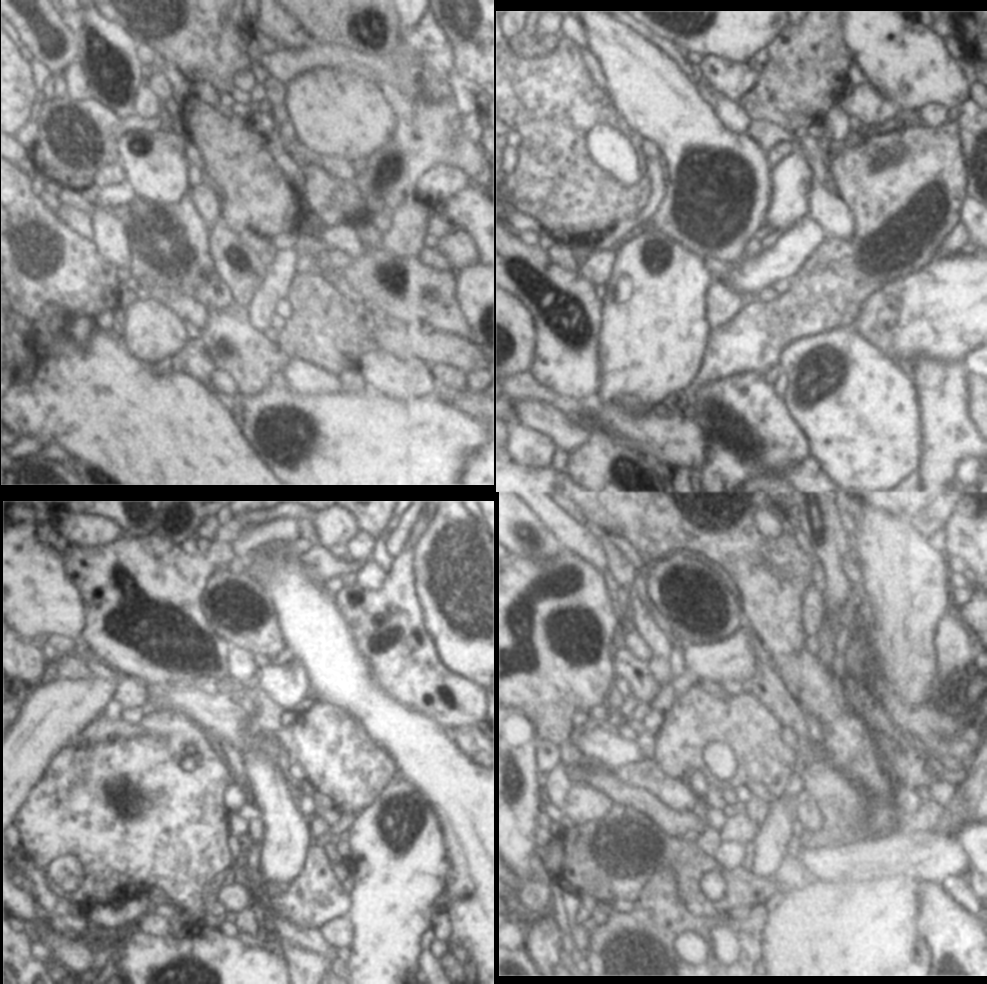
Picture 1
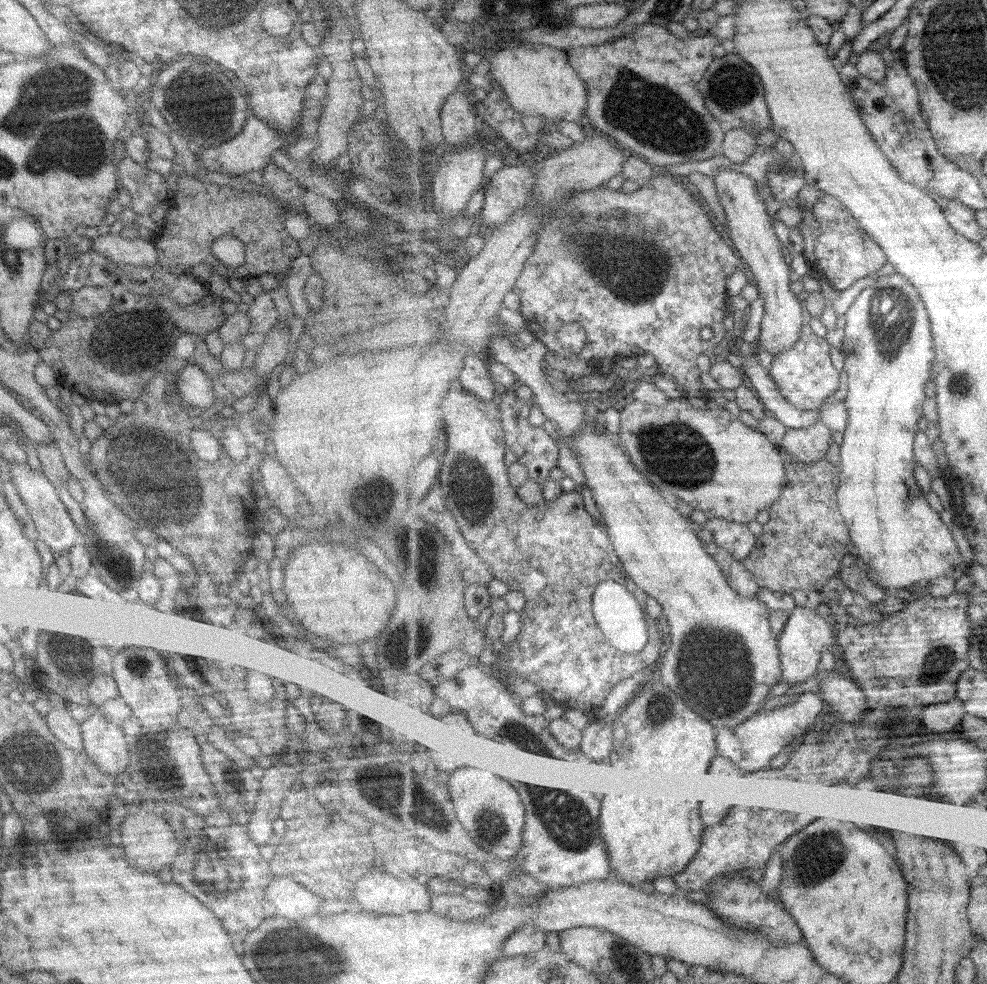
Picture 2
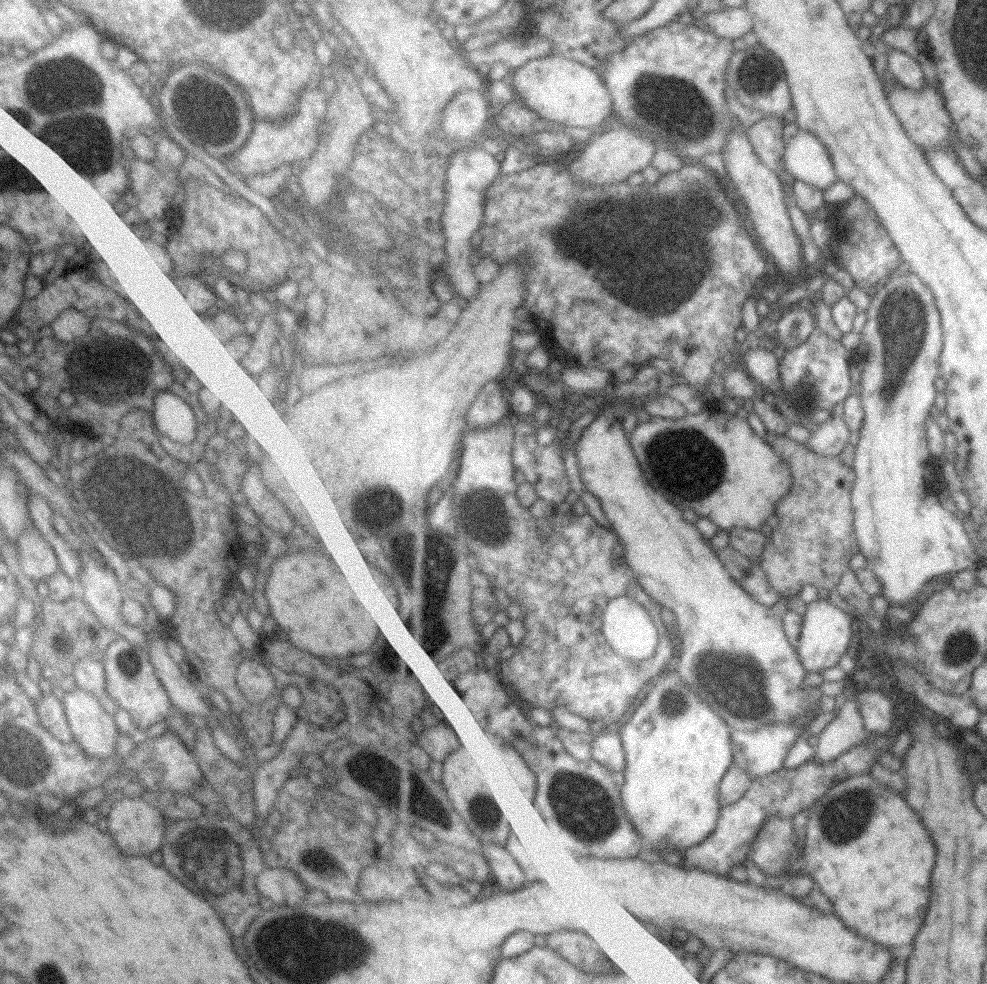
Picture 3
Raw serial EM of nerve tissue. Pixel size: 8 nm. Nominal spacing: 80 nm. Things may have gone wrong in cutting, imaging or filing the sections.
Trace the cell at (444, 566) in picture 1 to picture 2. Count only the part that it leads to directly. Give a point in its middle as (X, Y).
(952, 54)

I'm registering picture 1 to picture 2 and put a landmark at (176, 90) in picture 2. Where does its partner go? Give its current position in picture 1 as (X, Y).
(672, 584)

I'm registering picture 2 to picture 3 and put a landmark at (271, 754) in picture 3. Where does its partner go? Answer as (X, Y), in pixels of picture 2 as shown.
(276, 763)

